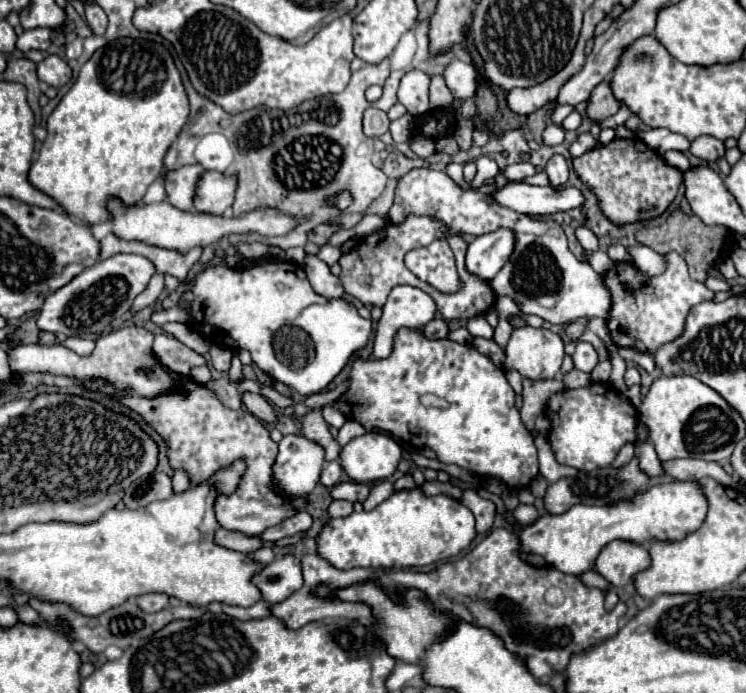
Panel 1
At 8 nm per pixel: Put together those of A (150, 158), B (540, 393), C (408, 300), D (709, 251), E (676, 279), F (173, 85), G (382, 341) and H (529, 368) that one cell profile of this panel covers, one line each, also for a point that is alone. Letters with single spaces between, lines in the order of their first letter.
A F
B
C G
D
E
H

